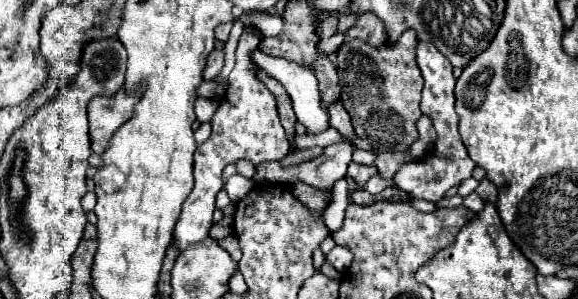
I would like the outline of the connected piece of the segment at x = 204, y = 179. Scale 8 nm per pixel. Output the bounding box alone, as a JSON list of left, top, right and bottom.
[175,27,289,249]

